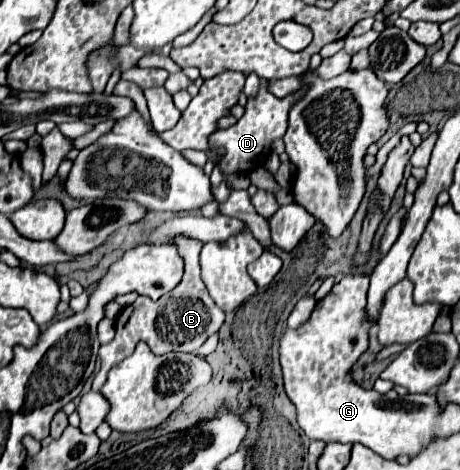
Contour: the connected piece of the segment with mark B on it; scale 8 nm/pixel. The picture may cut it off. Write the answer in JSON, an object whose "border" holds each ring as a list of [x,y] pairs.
{"border":[[[178,239],[178,243],[174,243],[174,245],[180,247],[180,255],[186,263],[186,271],[184,271],[180,285],[174,287],[174,291],[170,291],[168,295],[162,295],[162,299],[158,299],[156,303],[146,297],[138,297],[132,303],[132,307],[126,307],[118,315],[116,337],[108,345],[100,347],[102,367],[94,377],[94,383],[92,383],[94,391],[98,391],[102,387],[102,383],[106,381],[106,373],[114,365],[118,365],[122,359],[126,359],[128,355],[134,353],[138,341],[144,341],[154,355],[196,353],[202,347],[202,343],[222,327],[224,313],[210,299],[210,295],[200,279],[200,263],[192,263],[192,259],[196,259],[200,255],[202,243],[198,243],[194,239]]]}

